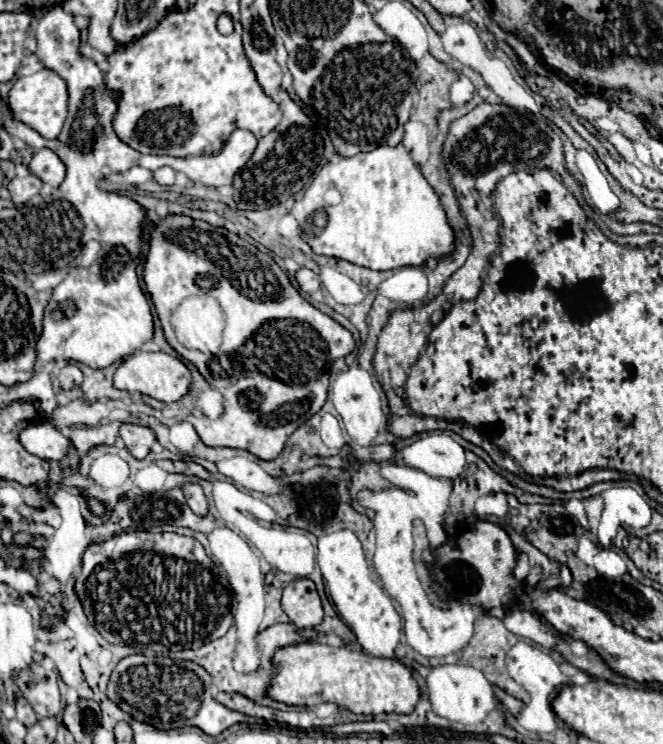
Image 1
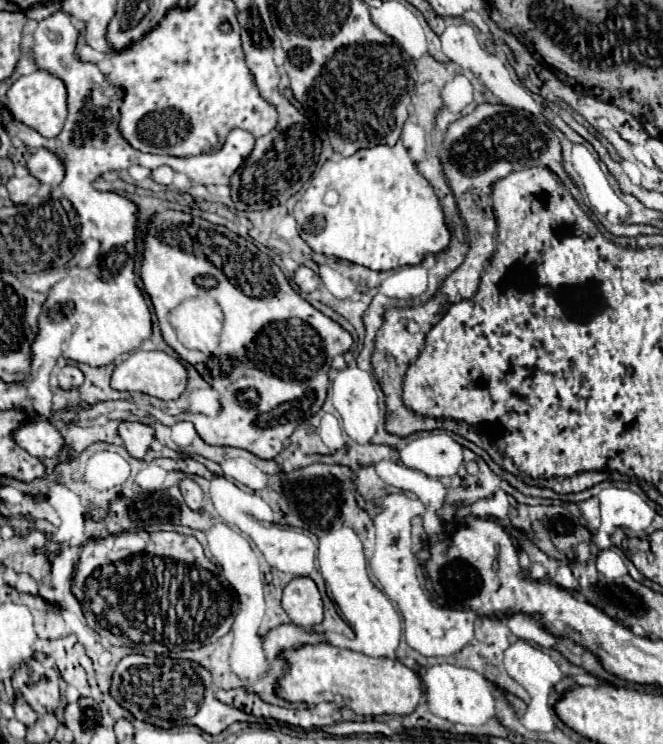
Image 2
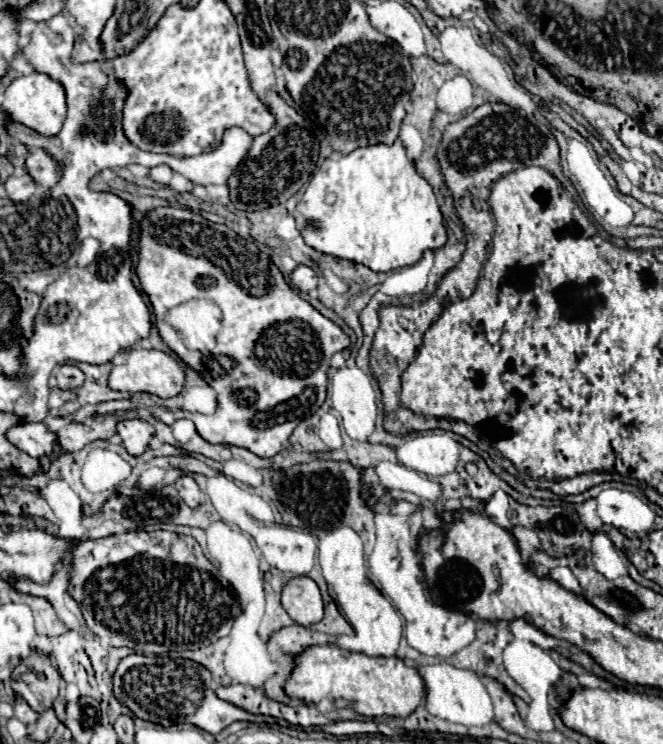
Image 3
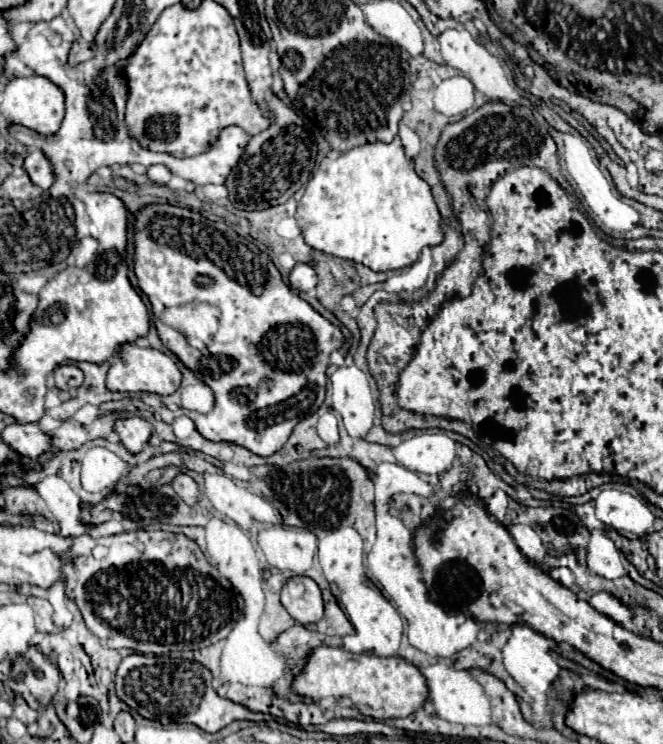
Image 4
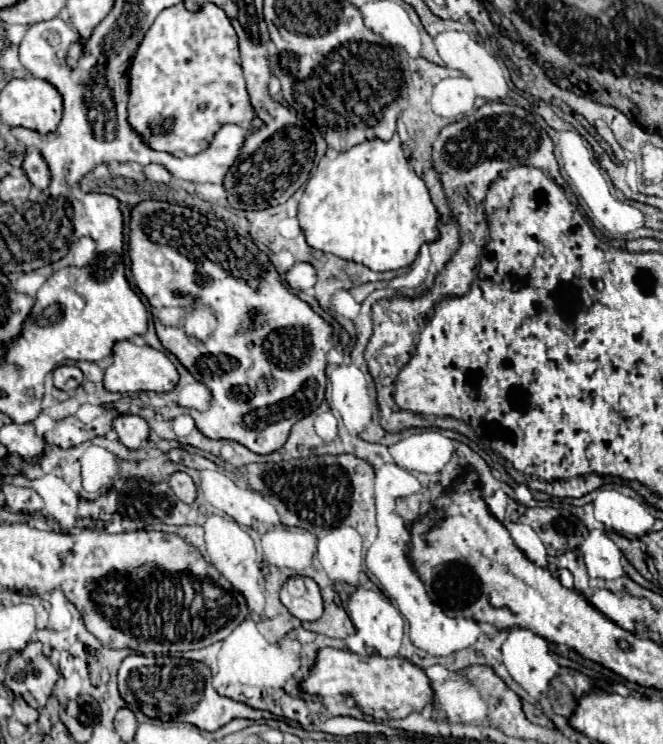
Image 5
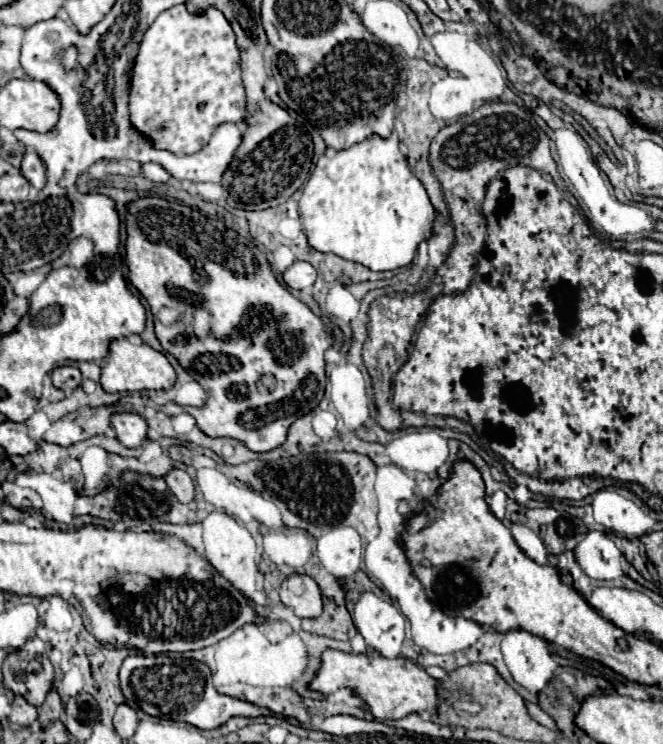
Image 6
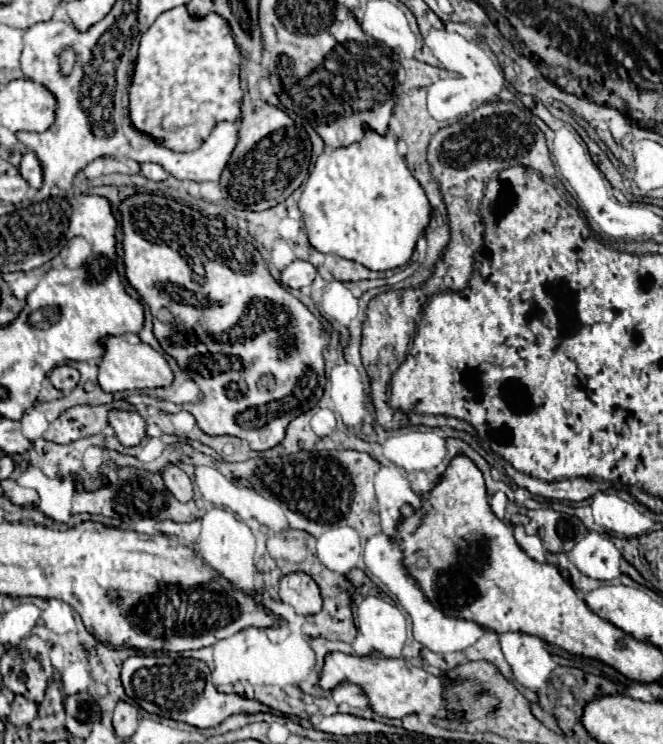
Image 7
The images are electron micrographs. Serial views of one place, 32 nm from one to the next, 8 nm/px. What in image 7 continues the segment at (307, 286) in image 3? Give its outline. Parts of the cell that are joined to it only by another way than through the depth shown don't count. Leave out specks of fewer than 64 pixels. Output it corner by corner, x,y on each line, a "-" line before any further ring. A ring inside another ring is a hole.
294,260
290,266
286,266
282,270
282,284
286,284
288,288
306,288
314,282
316,278
316,268
310,262
304,260

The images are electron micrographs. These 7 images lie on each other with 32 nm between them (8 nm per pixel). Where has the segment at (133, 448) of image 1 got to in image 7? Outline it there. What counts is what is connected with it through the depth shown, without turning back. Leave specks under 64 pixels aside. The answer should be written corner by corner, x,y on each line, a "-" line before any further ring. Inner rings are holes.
112,410
108,418
110,418
110,426
116,432
116,438
124,446
138,446
146,436
146,422
138,412

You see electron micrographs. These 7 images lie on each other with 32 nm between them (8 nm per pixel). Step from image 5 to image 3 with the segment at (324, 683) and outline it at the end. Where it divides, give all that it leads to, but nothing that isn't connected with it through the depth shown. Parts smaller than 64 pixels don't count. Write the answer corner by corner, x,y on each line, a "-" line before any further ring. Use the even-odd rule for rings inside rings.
308,646
294,656
294,670
284,682
286,696
318,704
320,700
348,700
362,716
408,716
426,696
424,680
418,670
408,668
400,658
372,658
366,654
342,650
338,646

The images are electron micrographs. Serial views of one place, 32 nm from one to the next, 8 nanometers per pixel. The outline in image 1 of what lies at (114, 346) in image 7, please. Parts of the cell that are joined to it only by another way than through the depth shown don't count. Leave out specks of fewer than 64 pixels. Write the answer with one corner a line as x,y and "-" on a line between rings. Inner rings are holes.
136,350
118,366
118,370
114,374
114,386
118,390
140,392
140,394
152,396
156,400
162,400
166,404
172,404
172,402
178,402
180,398
184,398
190,392
190,384
192,384
192,374
190,374
188,366
180,358
164,354
164,352

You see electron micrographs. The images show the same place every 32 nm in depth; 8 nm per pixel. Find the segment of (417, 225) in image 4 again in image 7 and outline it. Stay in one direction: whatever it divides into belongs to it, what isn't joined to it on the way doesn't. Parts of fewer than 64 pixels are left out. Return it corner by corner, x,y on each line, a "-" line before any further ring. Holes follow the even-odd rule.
368,132
356,144
318,156
298,202
308,240
318,252
336,254
340,258
364,264
370,270
394,270
410,262
418,240
426,236
432,206
428,204
424,188
420,188
420,182
408,170
404,156
398,154
396,142
398,138
394,132
388,132
386,136

